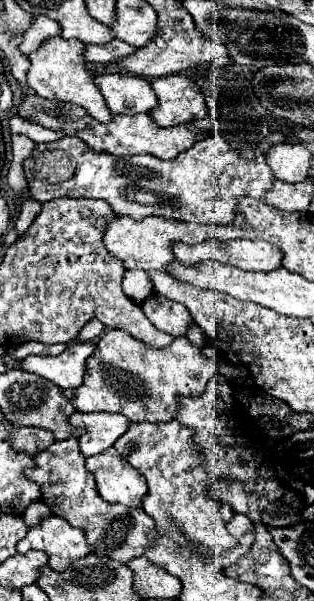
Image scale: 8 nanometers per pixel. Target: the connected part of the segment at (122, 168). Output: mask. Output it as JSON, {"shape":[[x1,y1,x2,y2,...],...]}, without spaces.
{"shape":[[270,128,270,134,254,150,254,160,246,160,232,150,220,134,214,134,196,142,174,160,160,160,154,156,96,154,86,142,66,136,58,142,38,144,24,160,24,174,38,202,62,196,100,198,106,200,118,216,130,216,134,220,162,216,178,222,228,226,234,220,240,198,250,196,264,200,264,194,276,180,266,164,266,152,274,144,288,142,288,138,284,128]]}

